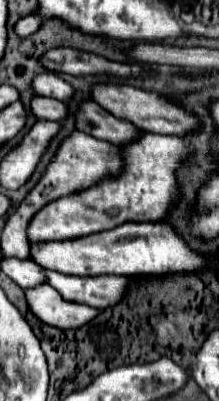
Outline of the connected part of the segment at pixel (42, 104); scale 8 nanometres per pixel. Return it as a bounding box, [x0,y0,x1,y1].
[31,96,69,122]

